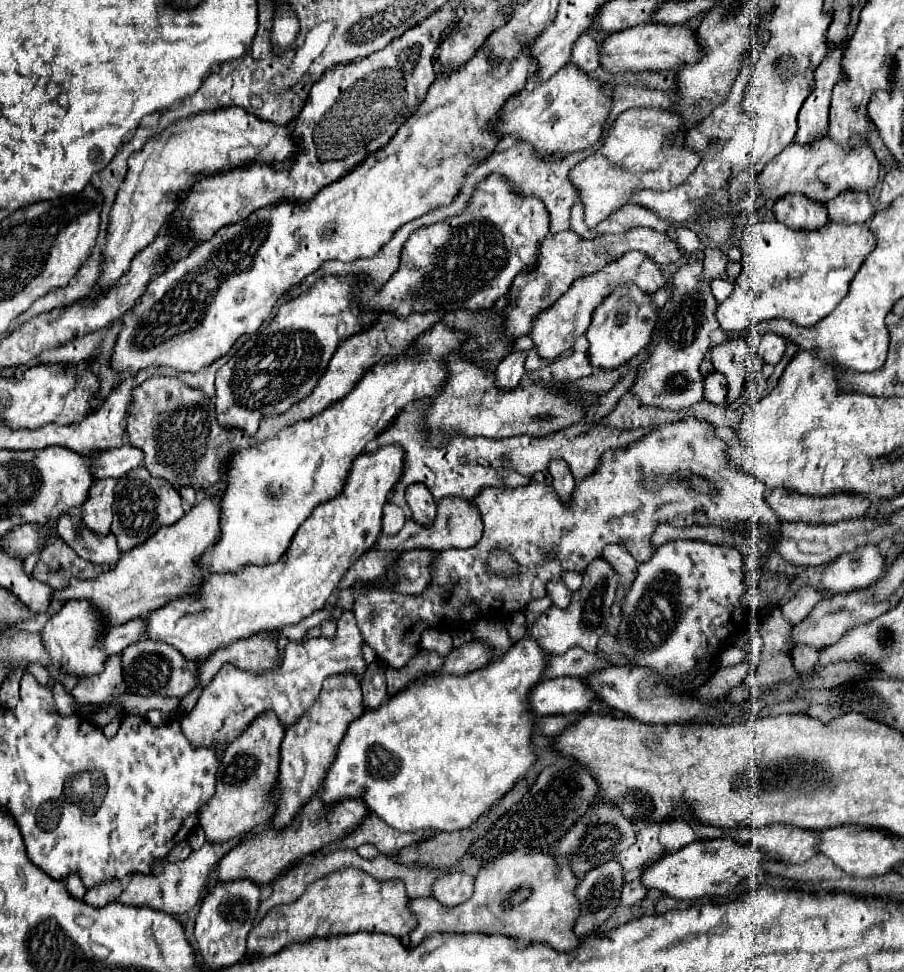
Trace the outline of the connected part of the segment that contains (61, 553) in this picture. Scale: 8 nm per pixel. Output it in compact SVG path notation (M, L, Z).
M50 542L46 550L42 550L42 558L36 566L36 574L50 582L56 590L62 590L68 586L70 578L96 578L100 572L104 572L108 566L102 564L96 566L92 562L86 562L78 558L72 548L64 542Z

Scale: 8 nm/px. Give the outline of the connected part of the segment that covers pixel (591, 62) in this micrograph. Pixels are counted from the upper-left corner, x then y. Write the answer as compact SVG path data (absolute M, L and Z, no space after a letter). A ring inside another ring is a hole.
M588 34L580 36L574 44L570 64L576 64L586 72L594 72L600 66L600 42Z

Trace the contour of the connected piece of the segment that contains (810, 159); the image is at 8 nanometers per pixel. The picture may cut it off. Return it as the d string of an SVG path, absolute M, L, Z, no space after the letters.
M830 134L818 138L814 144L788 144L774 160L770 160L764 172L758 176L756 190L766 194L766 206L776 202L788 192L802 192L812 200L828 202L842 190L872 192L878 182L878 158L866 138L850 138L850 146L842 148L830 138Z

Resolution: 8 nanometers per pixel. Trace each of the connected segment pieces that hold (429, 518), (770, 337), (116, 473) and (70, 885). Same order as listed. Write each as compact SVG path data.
M412 484L406 490L406 500L412 510L412 518L420 526L432 526L432 522L436 518L436 502L434 502L430 490L426 490L424 484Z
M764 334L758 352L766 364L778 364L786 350L786 344L788 344L788 340L778 334Z
M124 444L120 448L98 452L92 458L92 474L94 478L122 478L128 470L134 470L142 464L144 464L142 450Z
M72 874L72 876L66 878L66 888L76 898L84 898L84 894L86 894L86 886L82 884L82 880L76 874Z

